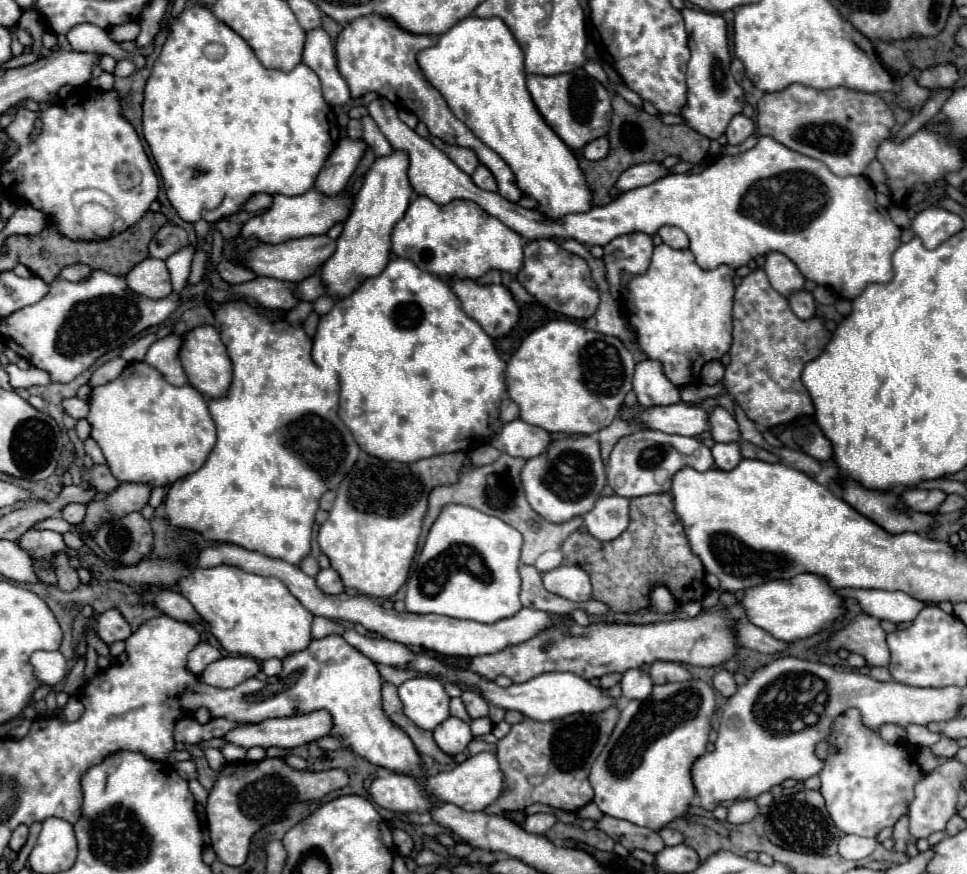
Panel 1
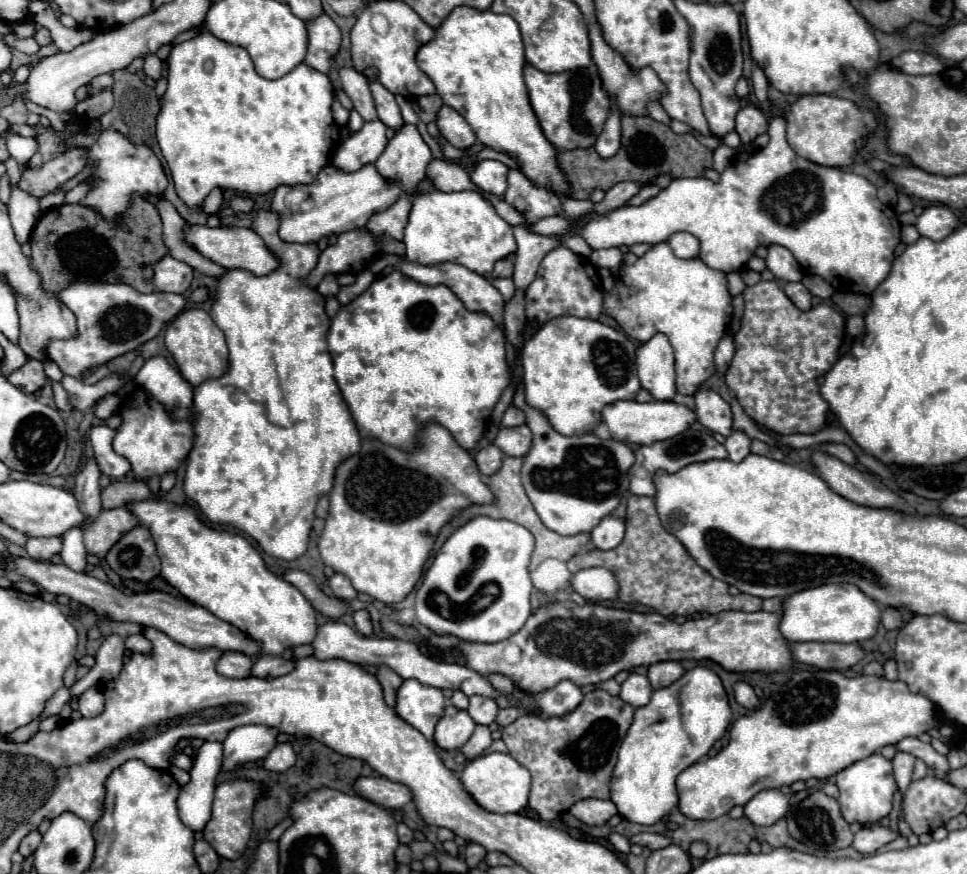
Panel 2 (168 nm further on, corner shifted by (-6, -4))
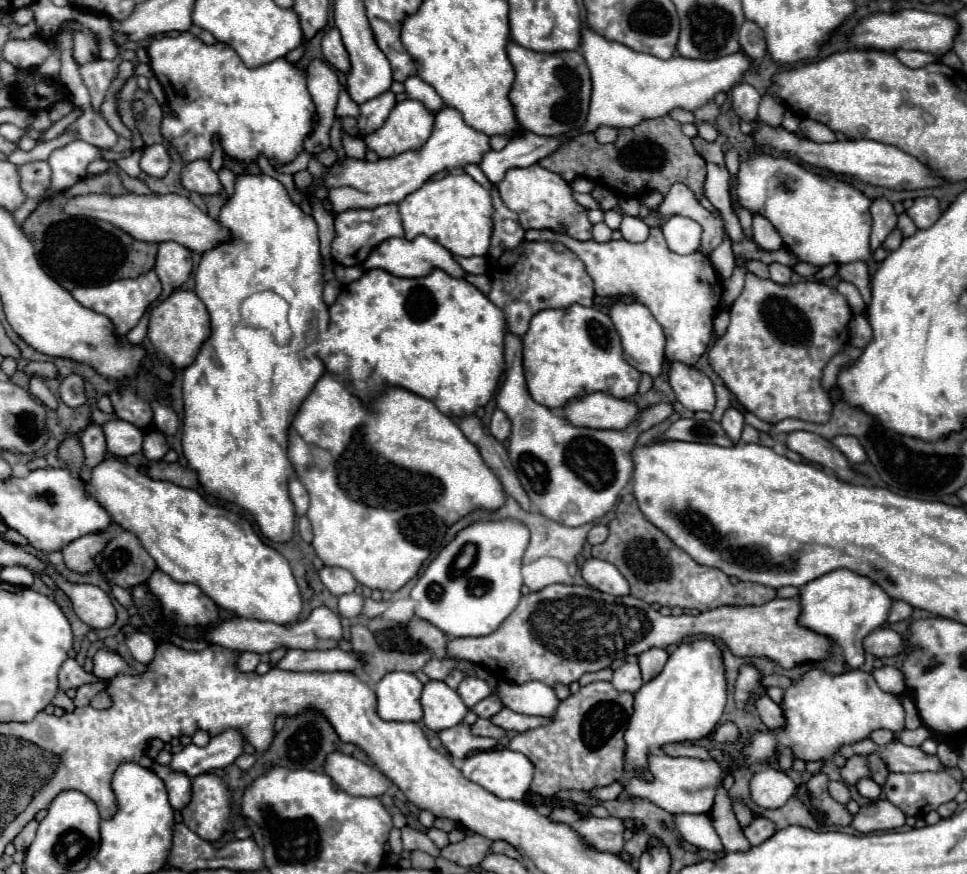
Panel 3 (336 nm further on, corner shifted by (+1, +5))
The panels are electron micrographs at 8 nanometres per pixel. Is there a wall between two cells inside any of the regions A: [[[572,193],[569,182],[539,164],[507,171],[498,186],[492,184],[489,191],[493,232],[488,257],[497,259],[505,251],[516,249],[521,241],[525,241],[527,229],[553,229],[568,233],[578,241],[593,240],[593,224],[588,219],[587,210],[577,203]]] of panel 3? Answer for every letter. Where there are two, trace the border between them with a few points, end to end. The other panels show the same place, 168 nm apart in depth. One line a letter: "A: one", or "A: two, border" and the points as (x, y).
A: two, border (497, 186), (499, 196), (515, 214), (524, 230)

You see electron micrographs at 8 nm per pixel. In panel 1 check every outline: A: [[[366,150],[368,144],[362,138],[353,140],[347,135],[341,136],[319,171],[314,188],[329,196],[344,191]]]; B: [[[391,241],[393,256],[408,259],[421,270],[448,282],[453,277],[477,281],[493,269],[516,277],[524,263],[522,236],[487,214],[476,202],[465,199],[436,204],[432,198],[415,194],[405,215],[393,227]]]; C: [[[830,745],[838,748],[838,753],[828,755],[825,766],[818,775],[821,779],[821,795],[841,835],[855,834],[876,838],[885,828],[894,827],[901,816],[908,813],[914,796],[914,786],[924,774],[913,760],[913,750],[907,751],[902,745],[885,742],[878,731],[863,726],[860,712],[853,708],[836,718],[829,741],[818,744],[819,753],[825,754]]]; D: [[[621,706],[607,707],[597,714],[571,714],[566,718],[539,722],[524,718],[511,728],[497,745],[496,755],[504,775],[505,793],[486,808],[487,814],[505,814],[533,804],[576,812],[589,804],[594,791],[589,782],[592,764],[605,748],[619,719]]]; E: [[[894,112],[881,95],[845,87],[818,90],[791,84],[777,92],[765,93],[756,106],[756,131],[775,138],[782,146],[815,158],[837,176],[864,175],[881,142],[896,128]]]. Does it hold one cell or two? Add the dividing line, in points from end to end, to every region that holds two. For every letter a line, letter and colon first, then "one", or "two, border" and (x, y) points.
A: one
B: one
C: one
D: one
E: one

